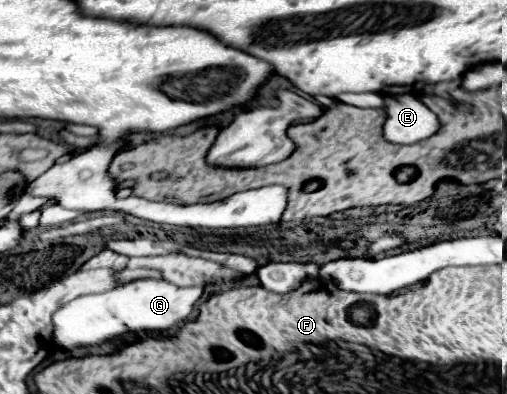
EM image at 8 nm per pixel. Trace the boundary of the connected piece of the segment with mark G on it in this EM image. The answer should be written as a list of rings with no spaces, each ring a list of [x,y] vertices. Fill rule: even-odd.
[[[134,280],[126,286],[100,292],[100,294],[86,294],[80,298],[74,298],[72,302],[64,304],[54,316],[54,334],[52,334],[52,344],[66,352],[72,354],[76,348],[82,346],[94,346],[108,342],[116,336],[128,334],[128,332],[164,332],[180,326],[186,322],[186,318],[192,314],[196,302],[200,300],[204,288],[194,286],[194,288],[182,288],[176,284],[170,284],[166,280]]]

